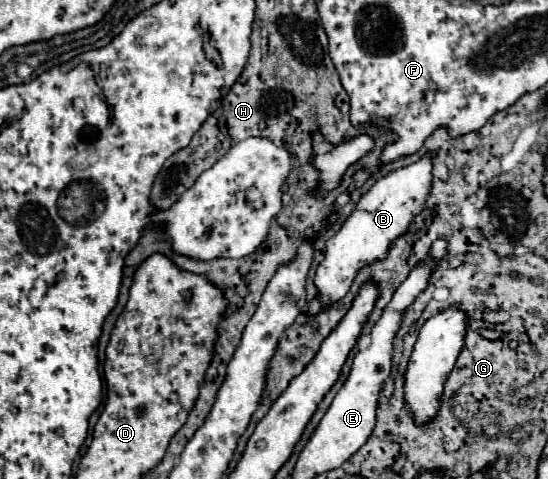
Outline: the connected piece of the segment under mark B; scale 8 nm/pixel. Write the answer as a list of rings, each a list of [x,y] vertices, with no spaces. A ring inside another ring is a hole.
[[[426,153],[414,165],[406,165],[390,171],[360,197],[354,211],[338,229],[338,233],[326,241],[324,261],[318,265],[314,275],[314,285],[318,289],[318,295],[308,305],[310,317],[334,305],[334,301],[340,301],[348,293],[362,265],[370,265],[386,257],[390,245],[408,231],[414,217],[420,215],[422,209],[426,207],[430,185],[432,185],[432,161],[430,161],[430,153]]]

